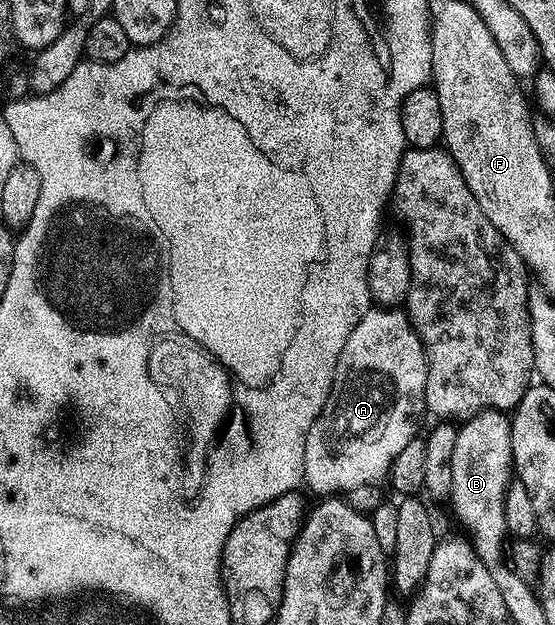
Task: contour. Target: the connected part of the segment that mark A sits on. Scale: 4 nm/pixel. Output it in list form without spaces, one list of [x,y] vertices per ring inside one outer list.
[[[383,306],[368,311],[362,322],[350,330],[350,338],[346,338],[346,346],[342,346],[342,354],[334,370],[328,403],[306,434],[303,483],[321,492],[319,495],[324,498],[348,494],[344,492],[360,492],[375,484],[383,485],[388,479],[394,458],[398,458],[409,442],[417,439],[416,427],[420,424],[420,415],[426,412],[424,391],[427,377],[428,359],[407,315],[396,308]]]

